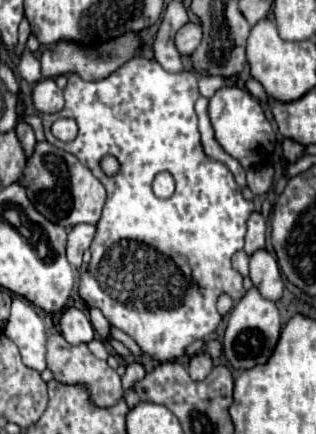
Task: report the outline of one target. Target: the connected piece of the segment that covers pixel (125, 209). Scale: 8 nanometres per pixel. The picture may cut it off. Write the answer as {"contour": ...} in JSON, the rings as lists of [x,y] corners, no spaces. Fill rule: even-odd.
{"contour":[[[134,56],[110,76],[88,82],[78,74],[68,76],[64,88],[66,106],[60,114],[44,114],[46,140],[82,160],[92,174],[106,186],[108,198],[102,210],[102,218],[96,226],[90,252],[92,260],[88,270],[80,276],[78,294],[88,306],[102,310],[106,320],[126,332],[136,344],[154,360],[168,362],[184,356],[184,348],[194,340],[208,338],[216,332],[222,316],[216,302],[222,294],[228,294],[238,302],[246,290],[242,286],[240,272],[232,266],[232,256],[244,248],[246,222],[254,204],[242,198],[238,184],[230,170],[204,156],[198,132],[198,116],[194,104],[198,100],[198,80],[192,72],[166,72],[158,62]],[[56,118],[74,118],[78,122],[78,136],[74,142],[58,142],[50,126]],[[104,156],[114,156],[120,162],[120,170],[114,176],[106,176],[100,168]],[[160,172],[170,172],[176,182],[176,190],[168,200],[160,200],[152,192],[152,180]]]}

